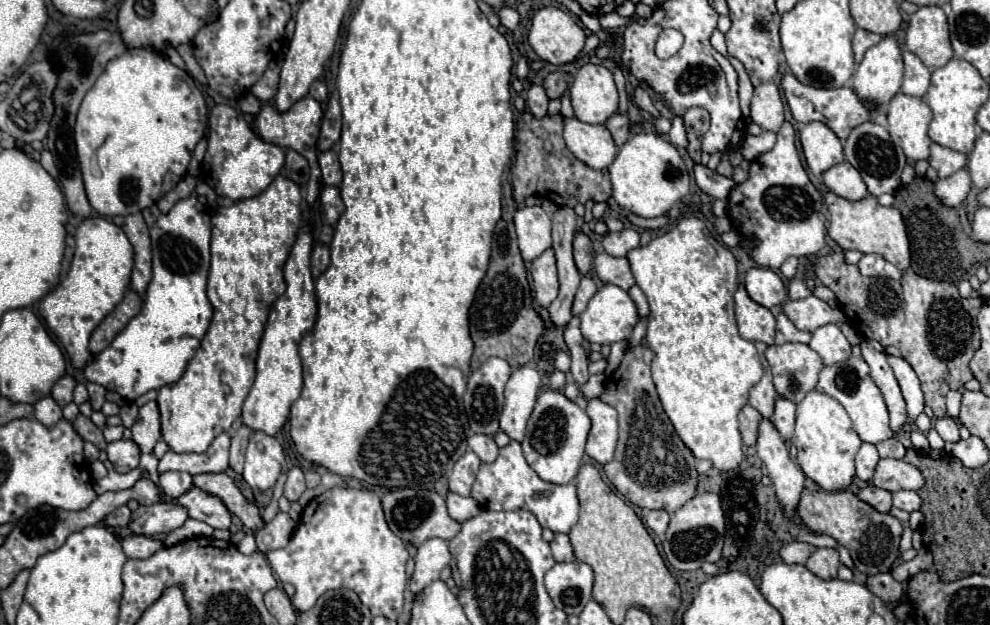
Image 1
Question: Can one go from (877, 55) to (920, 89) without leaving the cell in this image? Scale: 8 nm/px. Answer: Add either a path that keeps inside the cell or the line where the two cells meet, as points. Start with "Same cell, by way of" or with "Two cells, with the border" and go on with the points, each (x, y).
Two cells, with the border (899, 93), (899, 89), (901, 89), (901, 81), (903, 81), (903, 57), (901, 57), (901, 47), (899, 47), (901, 41)

